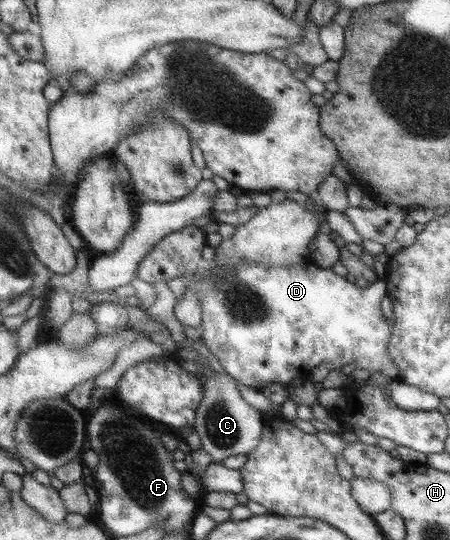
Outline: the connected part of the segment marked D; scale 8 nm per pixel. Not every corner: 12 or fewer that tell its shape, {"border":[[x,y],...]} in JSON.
{"border":[[312,262],[203,265],[201,339],[237,383],[321,363],[397,379],[380,308]]}

